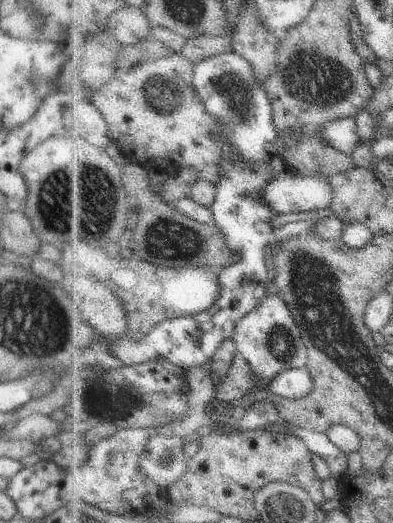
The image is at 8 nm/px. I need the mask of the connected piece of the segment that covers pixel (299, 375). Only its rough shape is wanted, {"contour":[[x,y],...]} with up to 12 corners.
{"contour":[[306,367],[281,372],[270,386],[276,396],[308,397],[315,378]]}

